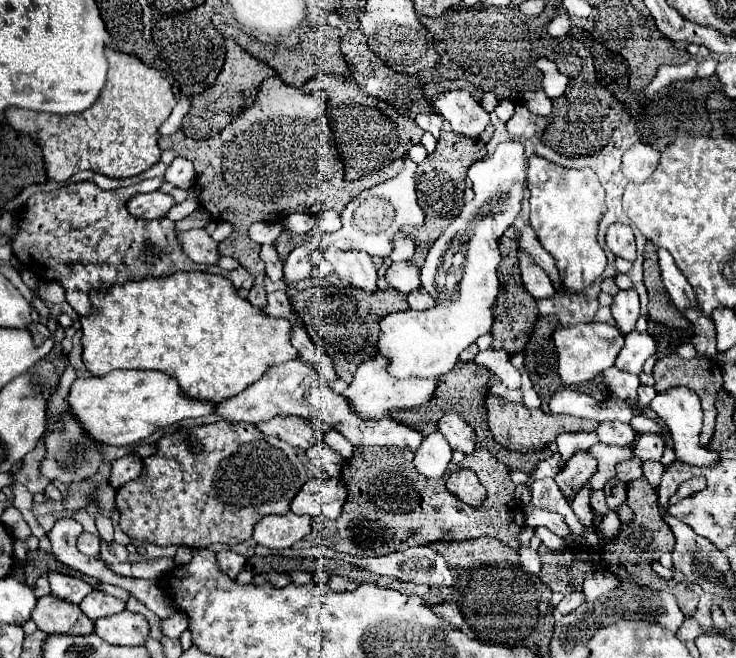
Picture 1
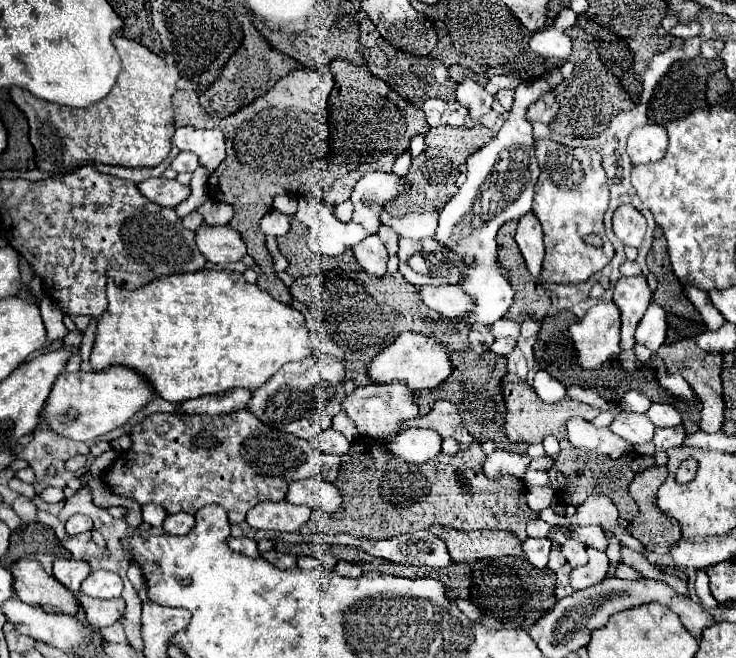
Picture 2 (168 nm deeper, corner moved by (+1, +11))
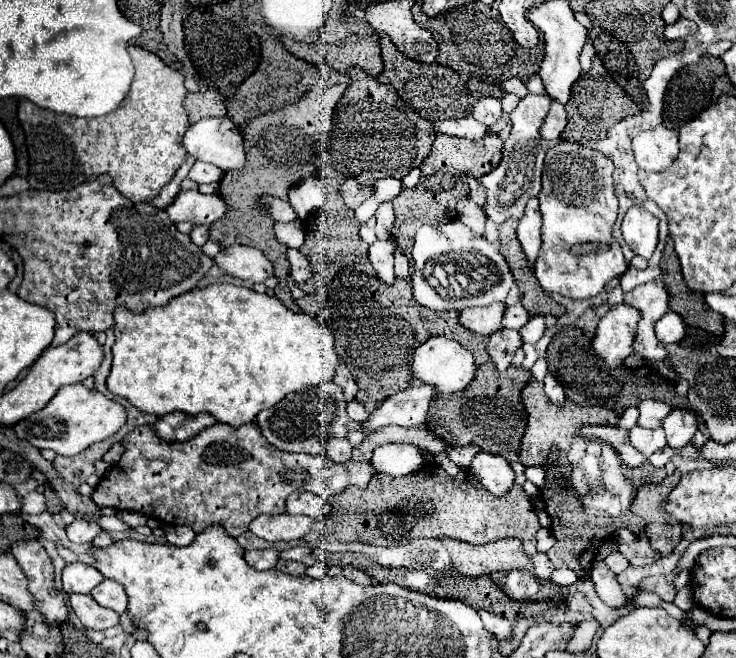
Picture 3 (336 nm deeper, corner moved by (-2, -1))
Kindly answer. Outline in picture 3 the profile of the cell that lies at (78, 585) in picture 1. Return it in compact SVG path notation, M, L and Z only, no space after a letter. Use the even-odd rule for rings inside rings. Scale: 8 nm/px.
M68 564L62 572L62 590L66 594L90 594L94 586L98 586L104 580L104 576L94 568L86 564Z

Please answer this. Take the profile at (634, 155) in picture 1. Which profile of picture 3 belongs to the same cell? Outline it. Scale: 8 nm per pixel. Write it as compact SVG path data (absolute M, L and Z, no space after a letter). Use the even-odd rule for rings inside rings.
M666 126L640 132L634 142L634 156L642 170L660 172L666 170L678 156L678 132Z

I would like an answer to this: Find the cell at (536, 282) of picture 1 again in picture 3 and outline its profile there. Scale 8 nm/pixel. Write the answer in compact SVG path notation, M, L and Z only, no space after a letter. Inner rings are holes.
M538 198L528 200L524 216L518 222L518 240L530 260L530 264L534 266L534 260L538 256L540 250L540 226L542 226L542 216L538 210Z

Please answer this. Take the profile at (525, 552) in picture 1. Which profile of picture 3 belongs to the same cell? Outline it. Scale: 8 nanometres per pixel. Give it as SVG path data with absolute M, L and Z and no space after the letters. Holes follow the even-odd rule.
M536 554L536 556L532 556L532 564L534 564L534 572L536 572L536 576L538 578L550 578L552 576L552 572L554 572L554 566L552 566L552 562L548 560L548 556L546 554Z

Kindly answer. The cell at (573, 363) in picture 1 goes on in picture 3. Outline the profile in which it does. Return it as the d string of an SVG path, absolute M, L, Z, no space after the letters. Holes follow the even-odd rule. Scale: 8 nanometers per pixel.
M624 302L612 306L608 314L600 318L592 348L608 366L620 366L630 354L634 354L632 344L638 320L640 312Z

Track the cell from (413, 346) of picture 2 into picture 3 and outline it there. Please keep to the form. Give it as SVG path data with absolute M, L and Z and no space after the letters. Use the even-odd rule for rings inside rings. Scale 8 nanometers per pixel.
M444 336L430 338L414 352L412 362L412 374L420 378L424 384L430 384L436 388L436 392L460 392L464 390L476 376L478 364L474 362L474 354L460 346L456 340L448 340Z

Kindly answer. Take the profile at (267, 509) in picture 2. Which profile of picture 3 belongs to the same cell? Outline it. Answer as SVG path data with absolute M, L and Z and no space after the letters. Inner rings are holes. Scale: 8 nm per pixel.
M288 512L278 516L262 514L250 522L250 532L270 542L288 542L304 538L310 532L310 524L312 520L308 516L292 516Z

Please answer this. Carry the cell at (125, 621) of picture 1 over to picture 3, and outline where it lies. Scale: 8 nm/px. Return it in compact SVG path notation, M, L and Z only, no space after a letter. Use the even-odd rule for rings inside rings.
M72 594L70 596L70 606L86 628L106 630L106 628L118 624L116 612L100 606L90 594Z

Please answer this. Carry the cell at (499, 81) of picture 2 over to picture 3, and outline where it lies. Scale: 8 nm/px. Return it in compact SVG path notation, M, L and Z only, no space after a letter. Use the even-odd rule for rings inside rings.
M510 78L510 80L506 80L506 82L504 82L504 90L506 90L506 92L514 92L514 94L520 96L520 98L524 98L524 96L528 94L528 88L524 86L524 82L522 82L520 78Z

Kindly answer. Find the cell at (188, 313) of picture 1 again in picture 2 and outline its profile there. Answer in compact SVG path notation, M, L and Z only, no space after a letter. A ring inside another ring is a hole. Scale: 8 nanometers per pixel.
M201 270L201 272L187 272L187 274L173 274L173 276L161 276L157 280L151 280L149 284L135 288L135 290L127 290L117 286L113 280L109 280L107 284L107 310L101 314L101 318L97 318L97 332L95 332L95 344L91 350L91 366L93 370L105 370L109 364L119 364L119 366L127 366L133 368L137 372L141 372L155 388L155 392L169 400L169 402L183 402L183 400L193 400L199 396L207 396L207 394L217 394L229 388L259 388L263 386L285 362L293 362L293 360L303 360L311 354L311 342L309 342L309 332L305 326L305 318L301 312L293 310L287 304L281 304L277 300L273 300L267 292L261 292L255 284L247 284L243 280L243 274L233 272L233 270Z

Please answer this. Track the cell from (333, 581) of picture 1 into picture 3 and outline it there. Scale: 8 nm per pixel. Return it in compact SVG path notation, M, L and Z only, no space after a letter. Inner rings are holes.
M344 566L344 568L342 568L342 574L344 574L348 580L352 580L352 582L372 584L372 578L370 578L366 572L362 572L362 570L356 570L356 568L350 570L350 566Z

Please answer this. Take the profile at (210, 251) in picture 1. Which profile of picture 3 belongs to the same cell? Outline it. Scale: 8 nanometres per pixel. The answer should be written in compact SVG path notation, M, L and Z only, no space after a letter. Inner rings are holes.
M232 244L224 252L218 252L214 262L230 276L250 280L252 284L264 282L270 278L272 264L264 258L264 254L252 246L242 246L242 244Z

